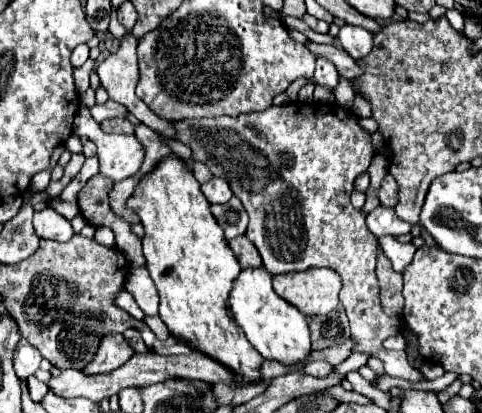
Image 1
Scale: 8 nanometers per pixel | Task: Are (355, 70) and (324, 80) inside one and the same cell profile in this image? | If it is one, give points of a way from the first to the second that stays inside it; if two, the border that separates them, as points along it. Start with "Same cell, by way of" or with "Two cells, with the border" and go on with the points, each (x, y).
Two cells, with the border (316, 57), (322, 56), (323, 58), (327, 58), (327, 60), (330, 60), (335, 65), (335, 68), (337, 69), (337, 72), (340, 74), (340, 76)

